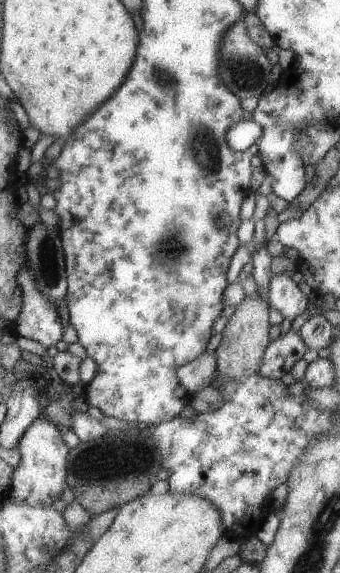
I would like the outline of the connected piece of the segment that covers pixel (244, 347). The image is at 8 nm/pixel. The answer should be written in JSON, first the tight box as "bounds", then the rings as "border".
{"bounds":[214,291,269,381],"border":[[[258,291],[251,296],[245,296],[235,306],[231,318],[227,320],[225,328],[221,331],[219,346],[214,350],[214,360],[217,375],[224,379],[235,379],[236,381],[256,373],[263,358],[263,351],[269,344],[269,322],[267,322],[267,308],[265,300],[259,298]]]}

